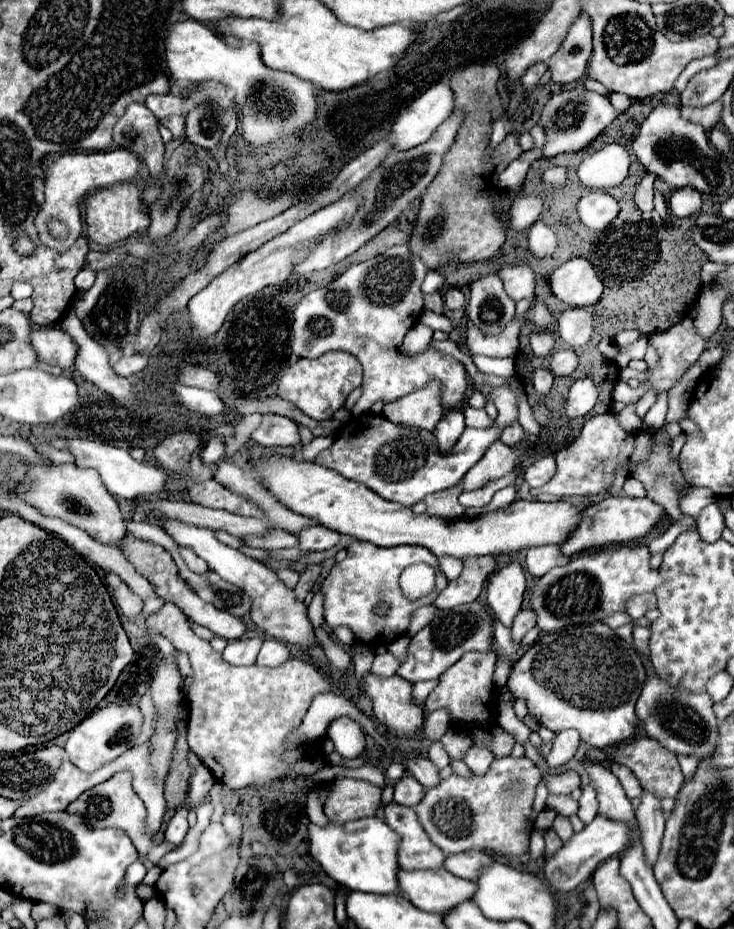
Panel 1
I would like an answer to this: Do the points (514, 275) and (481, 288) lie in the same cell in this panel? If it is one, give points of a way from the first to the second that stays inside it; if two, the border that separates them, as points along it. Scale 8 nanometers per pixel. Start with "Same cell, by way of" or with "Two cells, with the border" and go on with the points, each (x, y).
Two cells, with the border (499, 272), (500, 277), (504, 282), (506, 291), (508, 292), (508, 295), (512, 299), (515, 299), (517, 302)

